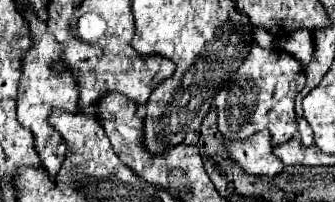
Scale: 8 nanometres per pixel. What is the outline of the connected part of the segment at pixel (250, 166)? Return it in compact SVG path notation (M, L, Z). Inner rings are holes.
M265 130L243 142L225 142L225 150L237 166L253 176L274 177L283 171L283 162L273 154L271 134Z

